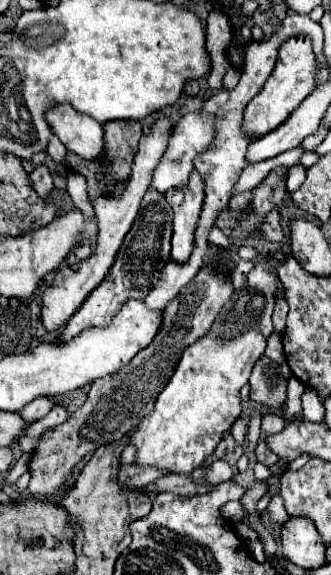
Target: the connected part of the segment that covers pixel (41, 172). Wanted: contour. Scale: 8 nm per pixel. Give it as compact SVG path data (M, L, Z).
M40 164L32 170L32 186L42 198L46 198L52 192L52 188L54 188L52 186L52 176L50 176L50 170L48 170L46 164Z

